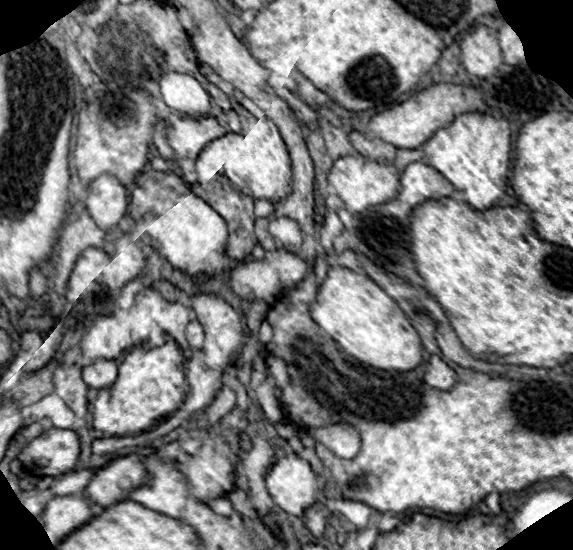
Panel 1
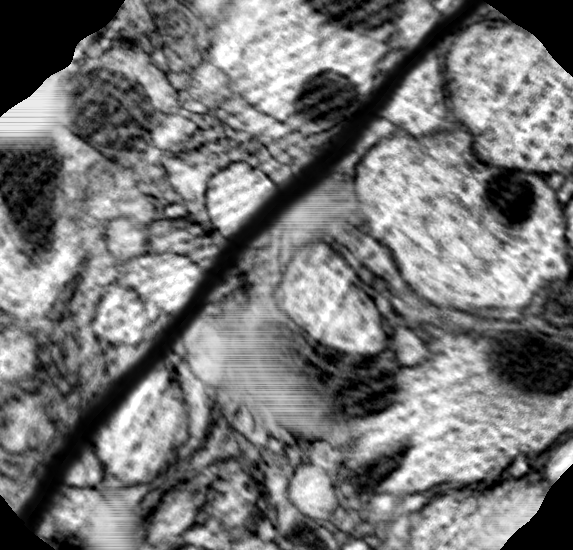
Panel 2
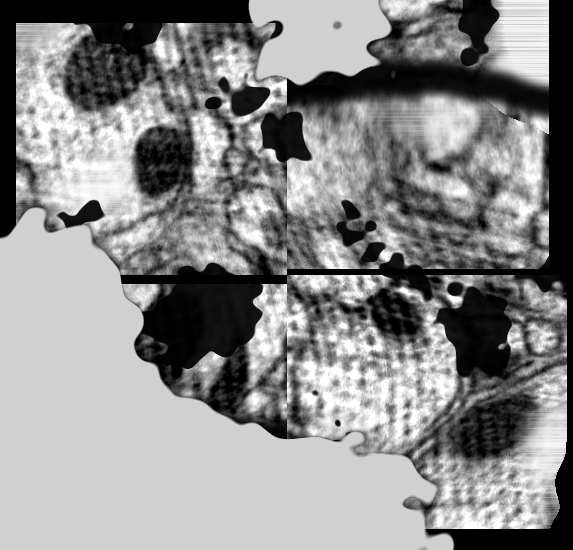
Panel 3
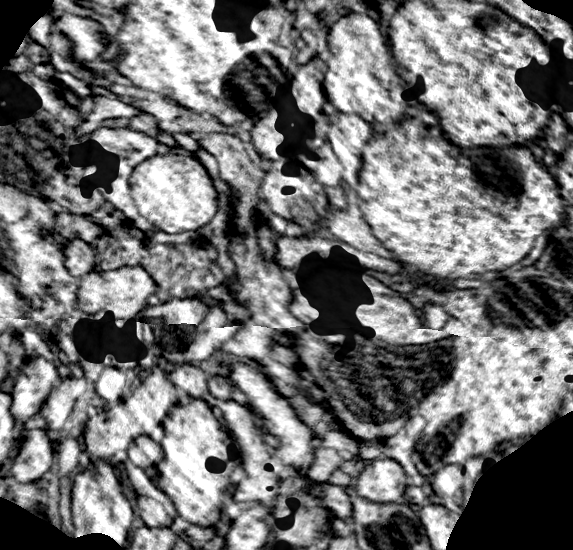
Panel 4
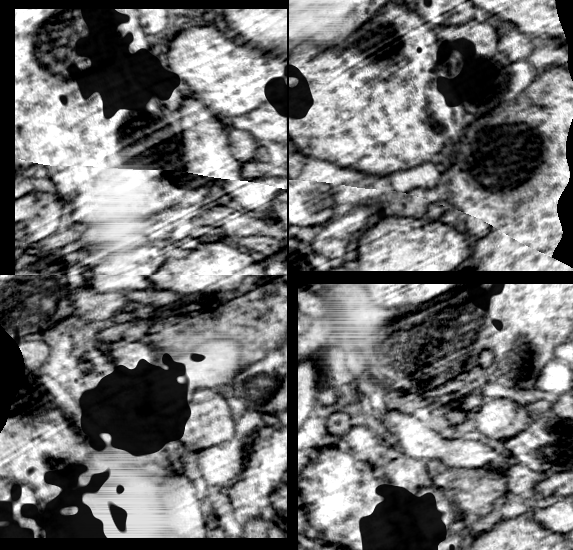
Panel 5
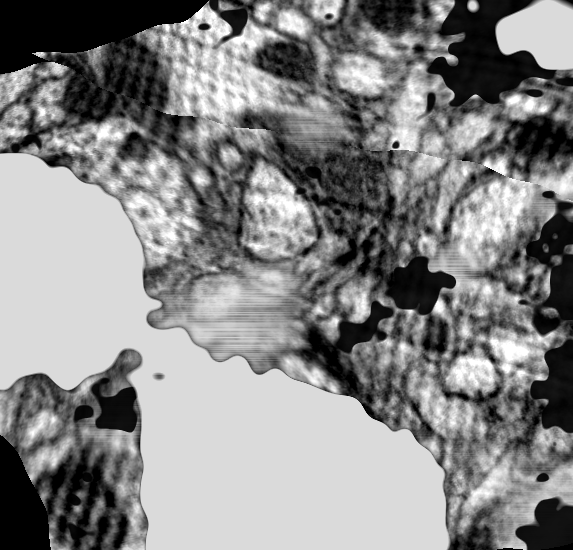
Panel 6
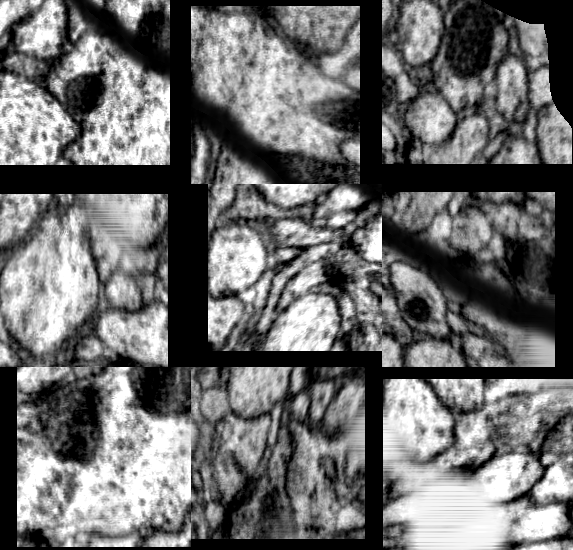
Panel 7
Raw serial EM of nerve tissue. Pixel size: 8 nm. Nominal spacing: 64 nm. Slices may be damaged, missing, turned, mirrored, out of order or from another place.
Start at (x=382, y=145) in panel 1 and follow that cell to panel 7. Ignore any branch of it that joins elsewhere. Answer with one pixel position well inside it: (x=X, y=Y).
(x=121, y=292)

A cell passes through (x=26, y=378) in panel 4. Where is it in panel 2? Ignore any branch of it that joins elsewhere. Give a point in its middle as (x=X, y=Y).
(x=11, y=355)

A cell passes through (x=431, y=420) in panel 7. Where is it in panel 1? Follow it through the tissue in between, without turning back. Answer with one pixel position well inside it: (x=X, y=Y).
(x=190, y=234)

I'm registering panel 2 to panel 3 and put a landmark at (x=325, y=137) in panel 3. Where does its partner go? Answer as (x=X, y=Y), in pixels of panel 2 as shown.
(x=22, y=253)

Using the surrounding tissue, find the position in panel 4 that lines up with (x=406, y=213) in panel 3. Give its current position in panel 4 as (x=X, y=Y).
(x=70, y=379)

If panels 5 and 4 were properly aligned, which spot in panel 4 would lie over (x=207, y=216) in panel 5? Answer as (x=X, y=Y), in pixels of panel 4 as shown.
(x=216, y=139)

